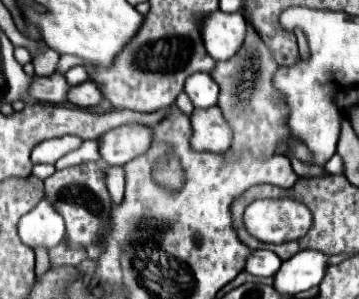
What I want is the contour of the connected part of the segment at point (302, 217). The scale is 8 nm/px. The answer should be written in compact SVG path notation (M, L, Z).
M295 198L257 200L245 208L245 230L267 244L283 244L303 238L311 224L311 210Z

